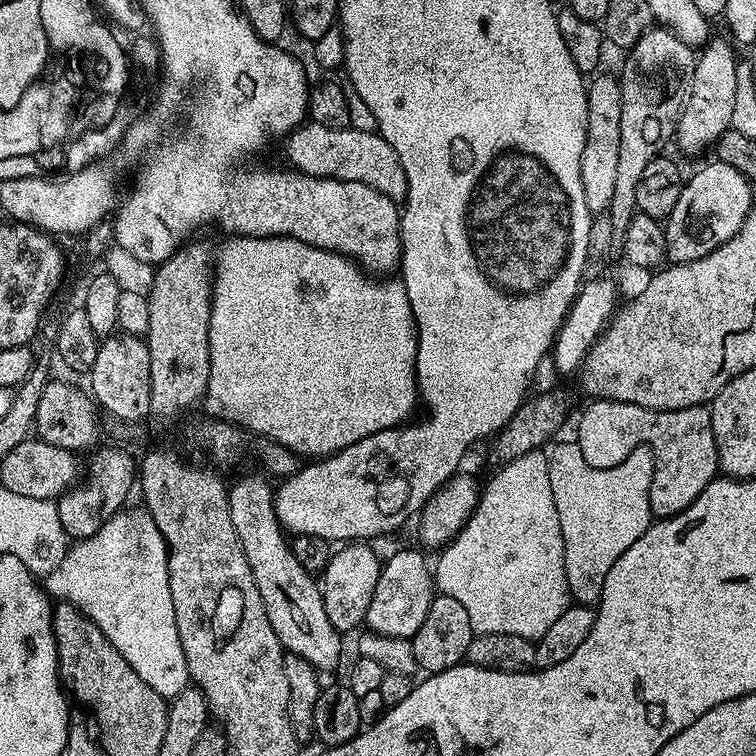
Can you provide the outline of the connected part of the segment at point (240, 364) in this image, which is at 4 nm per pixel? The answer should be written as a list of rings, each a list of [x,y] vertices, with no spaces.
[[[238,236],[229,241],[214,260],[212,313],[208,335],[210,376],[208,390],[202,401],[202,408],[208,411],[205,413],[218,420],[227,420],[249,433],[264,432],[264,440],[273,440],[301,458],[327,458],[335,452],[341,452],[346,446],[354,446],[370,434],[403,425],[407,421],[404,419],[411,414],[412,407],[415,406],[416,400],[418,401],[416,323],[412,317],[412,307],[404,289],[403,279],[373,279],[355,260],[341,256],[338,252],[327,252],[306,242],[298,242],[289,236]]]

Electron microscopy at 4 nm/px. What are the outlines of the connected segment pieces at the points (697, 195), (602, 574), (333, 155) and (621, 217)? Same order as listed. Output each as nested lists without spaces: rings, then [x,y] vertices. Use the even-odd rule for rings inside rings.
[[[717,158],[711,162],[690,176],[678,198],[678,206],[674,206],[664,224],[664,237],[669,247],[668,260],[672,264],[694,262],[730,242],[730,238],[742,230],[744,220],[754,207],[754,188],[749,180]]]
[[[575,442],[560,444],[548,452],[550,466],[550,490],[554,490],[554,506],[558,506],[558,522],[564,543],[564,565],[566,566],[566,582],[568,592],[576,604],[589,606],[599,605],[602,594],[602,582],[606,582],[606,574],[610,574],[610,566],[646,534],[646,530],[654,523],[650,506],[650,484],[654,478],[654,454],[649,447],[636,450],[624,462],[613,469],[595,469],[588,466],[579,446]]]
[[[311,122],[301,123],[300,127],[293,128],[286,137],[284,152],[288,155],[288,160],[297,169],[297,173],[322,180],[345,180],[346,182],[362,182],[378,194],[386,194],[386,198],[397,202],[403,201],[408,195],[408,183],[406,182],[406,170],[402,170],[402,162],[398,154],[394,154],[394,146],[382,138],[379,131],[366,133],[365,131],[356,130],[351,127],[331,128]]]
[[[663,26],[648,30],[627,51],[622,74],[621,145],[618,146],[617,181],[607,215],[616,236],[627,235],[637,213],[637,190],[643,171],[661,155],[664,146],[673,141],[677,122],[681,118],[689,84],[696,69],[696,52]]]

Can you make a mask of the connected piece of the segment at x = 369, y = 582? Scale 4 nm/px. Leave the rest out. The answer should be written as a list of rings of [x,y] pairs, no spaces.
[[[348,542],[337,547],[331,553],[328,564],[322,573],[320,593],[322,594],[322,602],[326,606],[326,618],[330,618],[330,626],[337,628],[341,634],[348,634],[352,631],[352,633],[355,633],[364,624],[366,610],[370,610],[370,598],[374,598],[374,586],[378,586],[382,567],[381,557],[376,557],[376,552],[371,548],[372,546],[368,542]]]

